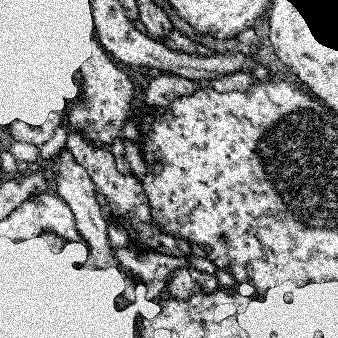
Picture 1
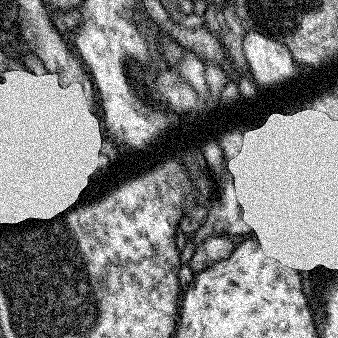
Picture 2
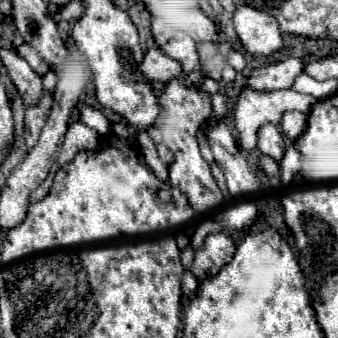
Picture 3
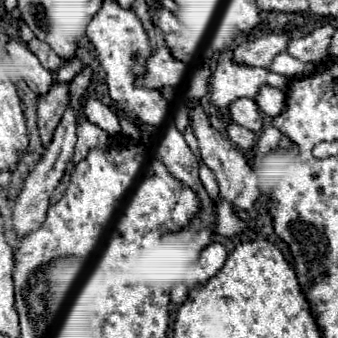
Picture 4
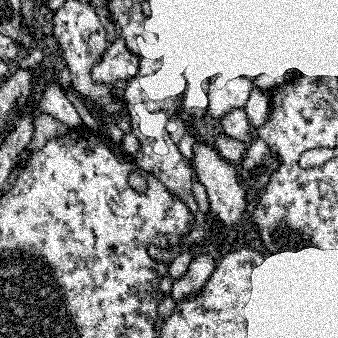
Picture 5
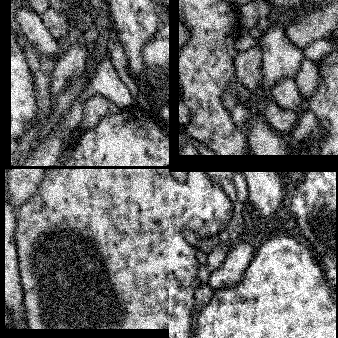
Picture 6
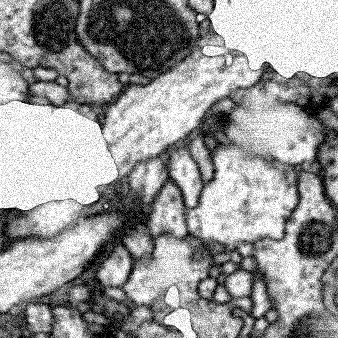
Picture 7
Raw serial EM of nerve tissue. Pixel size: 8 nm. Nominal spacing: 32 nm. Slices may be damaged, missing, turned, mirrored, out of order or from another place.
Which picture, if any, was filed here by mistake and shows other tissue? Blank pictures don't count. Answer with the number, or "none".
7

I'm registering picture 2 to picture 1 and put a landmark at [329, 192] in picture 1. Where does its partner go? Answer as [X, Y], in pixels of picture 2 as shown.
[55, 308]

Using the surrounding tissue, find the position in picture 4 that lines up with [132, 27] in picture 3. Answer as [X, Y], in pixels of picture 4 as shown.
[142, 24]

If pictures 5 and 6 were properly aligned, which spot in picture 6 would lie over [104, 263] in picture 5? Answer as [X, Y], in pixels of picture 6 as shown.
[150, 237]

